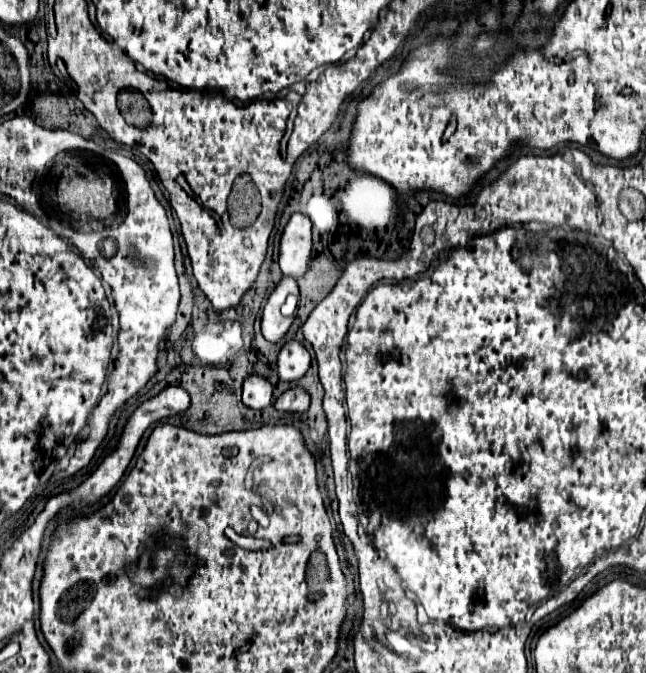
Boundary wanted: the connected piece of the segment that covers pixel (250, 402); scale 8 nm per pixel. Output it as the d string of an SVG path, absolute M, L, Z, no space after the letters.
M258 374L246 376L242 390L244 390L242 400L248 408L262 410L272 404L272 384L264 376L258 376Z

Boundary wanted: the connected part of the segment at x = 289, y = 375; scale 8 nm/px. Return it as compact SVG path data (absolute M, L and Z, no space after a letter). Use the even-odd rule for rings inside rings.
M296 340L284 342L284 346L280 348L280 354L278 354L278 376L280 376L280 380L282 382L300 380L308 368L310 368L308 350Z

